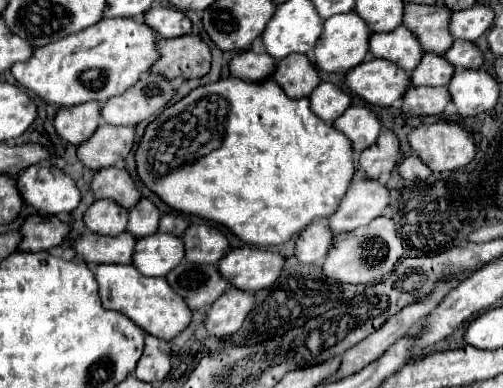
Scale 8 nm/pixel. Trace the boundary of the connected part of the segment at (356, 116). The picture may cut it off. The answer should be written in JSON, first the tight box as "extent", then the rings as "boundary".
{"extent":[334,106,380,160],"boundary":[[[350,106],[336,122],[334,128],[342,132],[350,142],[354,150],[354,160],[358,154],[372,146],[380,134],[380,120],[374,110],[368,106]]]}

